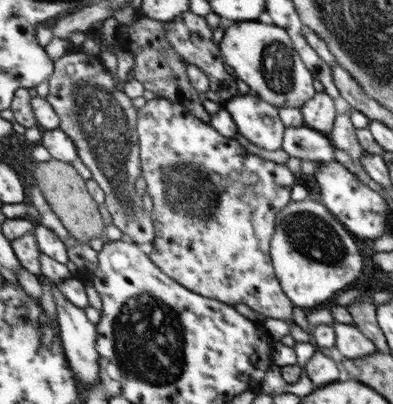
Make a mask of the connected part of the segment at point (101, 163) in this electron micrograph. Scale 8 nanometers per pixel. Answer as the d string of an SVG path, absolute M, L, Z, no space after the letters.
M74 48L57 59L56 72L53 73L52 80L48 81L49 93L46 99L59 116L59 128L64 130L75 143L81 161L89 168L92 178L103 189L105 205L113 218L112 224L124 233L124 237L133 237L133 241L148 247L155 237L155 226L153 226L155 223L151 218L151 212L143 208L141 195L135 191L135 179L143 169L143 163L139 163L140 141L137 141L138 135L135 131L137 111L131 103L131 97L124 91L119 91L111 75L105 71L105 67L99 65L101 61L97 56L85 55L84 51Z

